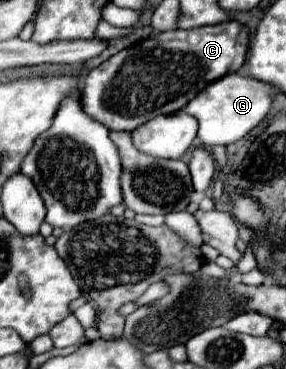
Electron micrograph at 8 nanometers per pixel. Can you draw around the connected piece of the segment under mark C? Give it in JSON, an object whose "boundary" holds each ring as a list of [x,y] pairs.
{"boundary":[[[236,20],[154,34],[94,68],[84,80],[80,102],[86,114],[106,128],[132,132],[150,118],[182,110],[202,88],[226,74],[238,72],[246,60],[248,36],[248,28]]]}

